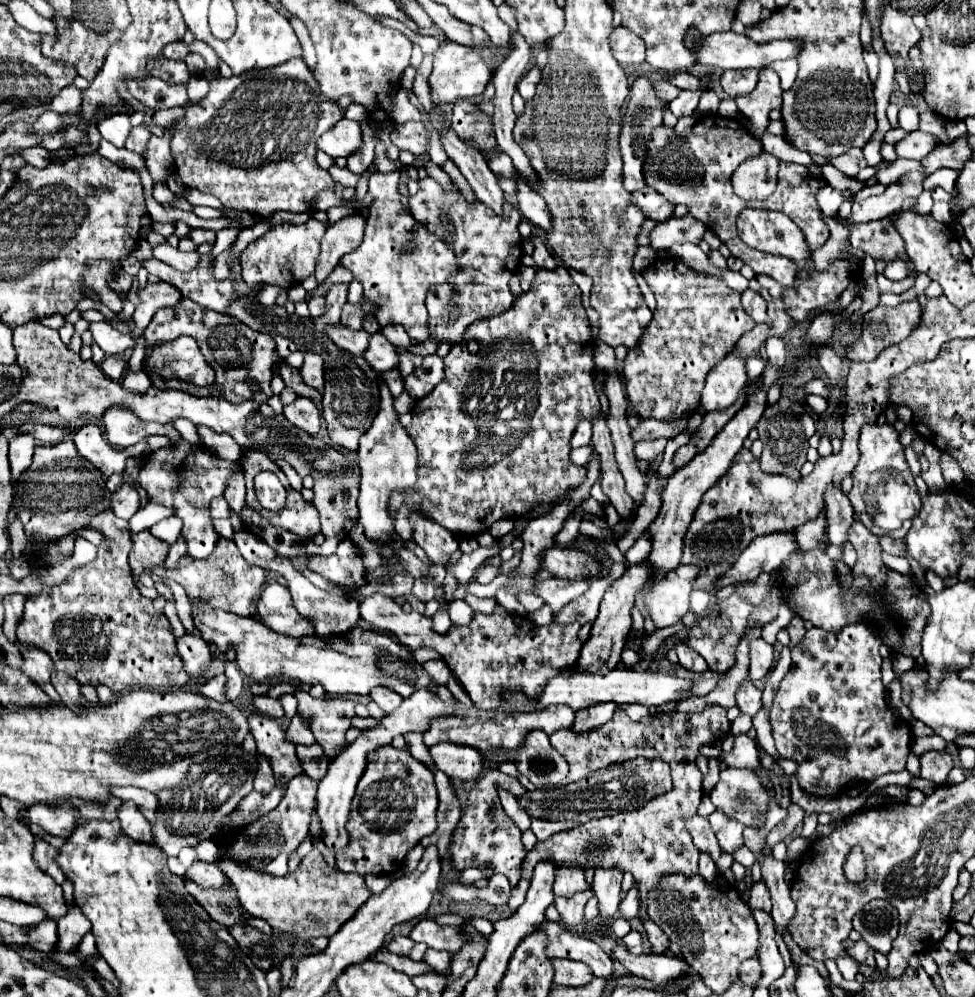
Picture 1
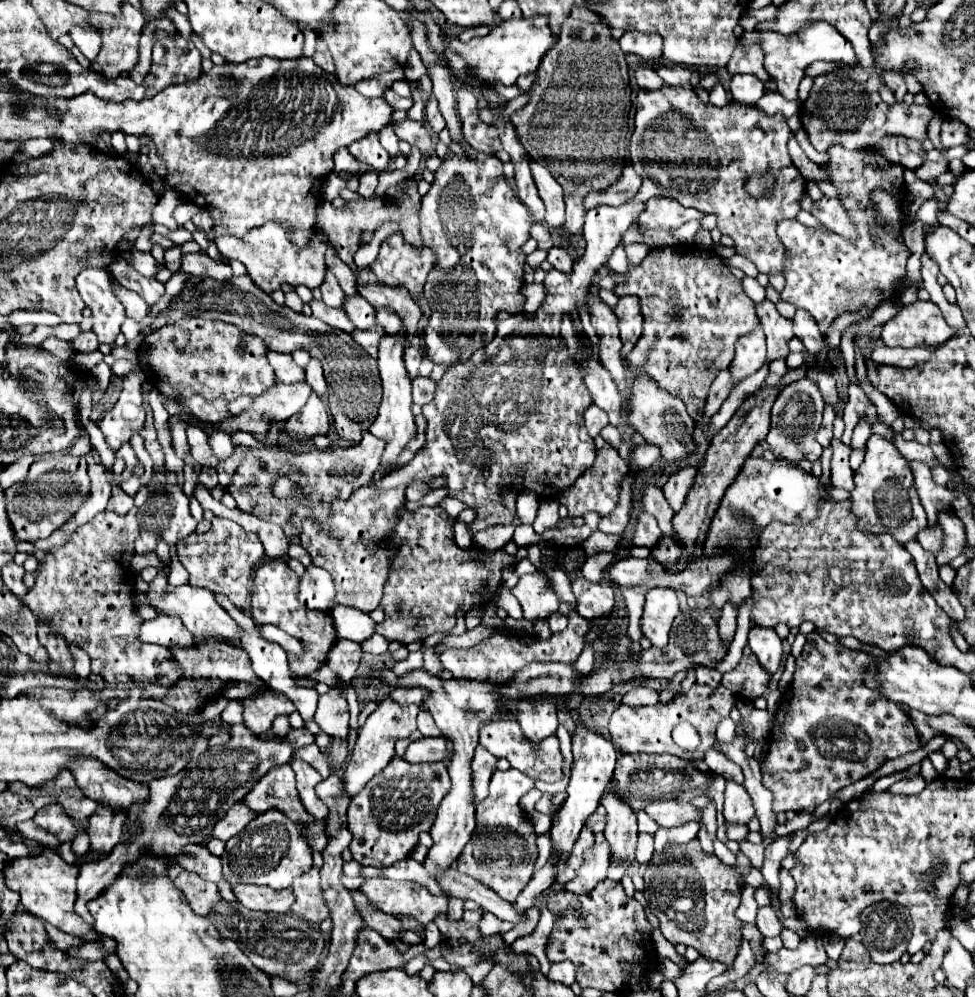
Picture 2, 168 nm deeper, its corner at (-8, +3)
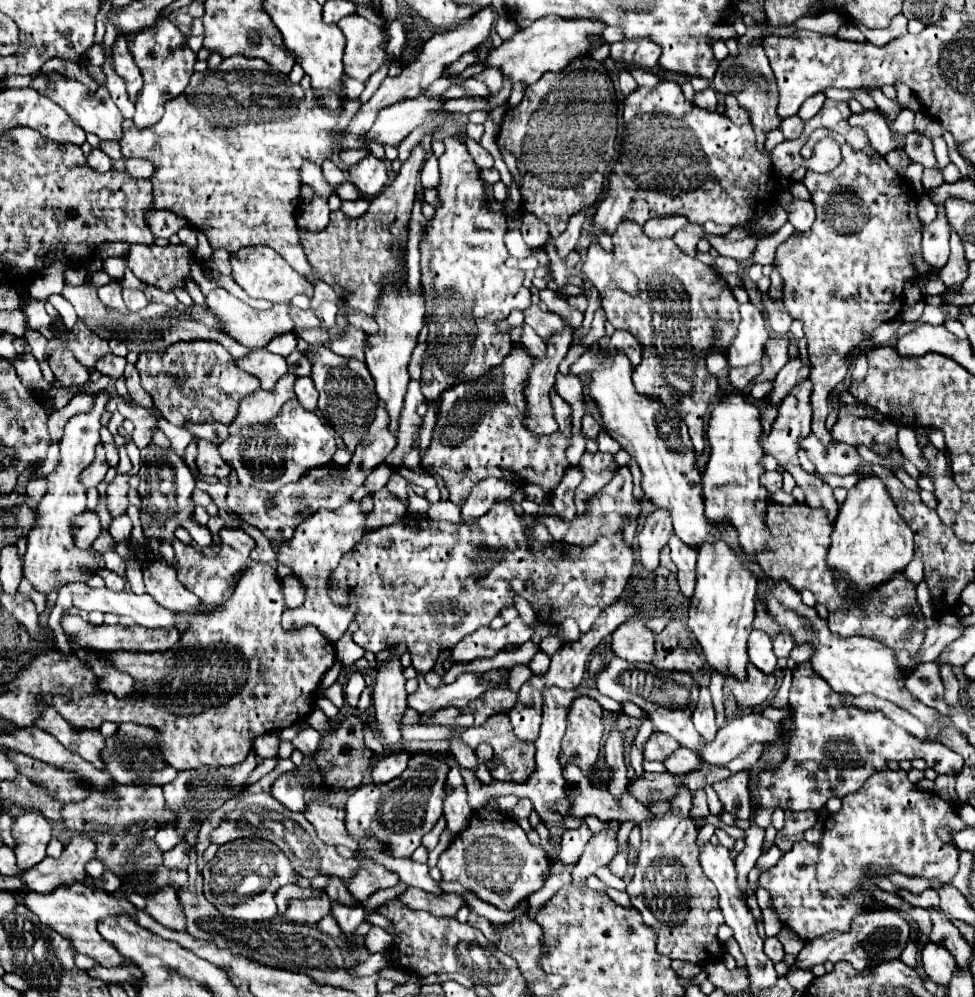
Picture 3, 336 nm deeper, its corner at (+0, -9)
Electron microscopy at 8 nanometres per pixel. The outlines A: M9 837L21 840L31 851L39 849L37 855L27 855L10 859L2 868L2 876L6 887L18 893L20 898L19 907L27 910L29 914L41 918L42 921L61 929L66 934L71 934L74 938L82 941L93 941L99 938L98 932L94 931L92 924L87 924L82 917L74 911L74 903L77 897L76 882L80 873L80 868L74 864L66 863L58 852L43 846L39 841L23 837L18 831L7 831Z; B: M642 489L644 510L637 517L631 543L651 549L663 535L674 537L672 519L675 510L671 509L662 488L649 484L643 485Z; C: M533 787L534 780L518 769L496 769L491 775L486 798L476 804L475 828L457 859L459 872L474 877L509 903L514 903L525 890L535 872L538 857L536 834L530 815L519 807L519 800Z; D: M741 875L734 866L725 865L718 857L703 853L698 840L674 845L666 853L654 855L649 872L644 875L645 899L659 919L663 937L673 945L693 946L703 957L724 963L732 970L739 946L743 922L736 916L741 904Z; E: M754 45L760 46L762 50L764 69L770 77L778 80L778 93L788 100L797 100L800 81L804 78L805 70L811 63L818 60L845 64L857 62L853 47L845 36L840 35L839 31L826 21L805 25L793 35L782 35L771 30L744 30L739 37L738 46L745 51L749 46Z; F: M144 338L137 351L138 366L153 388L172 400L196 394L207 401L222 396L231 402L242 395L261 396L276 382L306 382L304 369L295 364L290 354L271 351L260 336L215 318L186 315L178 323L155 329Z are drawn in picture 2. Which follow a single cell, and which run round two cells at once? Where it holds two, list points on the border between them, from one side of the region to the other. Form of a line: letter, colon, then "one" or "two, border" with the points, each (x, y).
A: one
B: two, border (643, 510), (656, 521), (658, 528), (663, 534)
C: one
D: one
E: one
F: two, border (270, 350), (267, 353), (267, 359), (276, 381)

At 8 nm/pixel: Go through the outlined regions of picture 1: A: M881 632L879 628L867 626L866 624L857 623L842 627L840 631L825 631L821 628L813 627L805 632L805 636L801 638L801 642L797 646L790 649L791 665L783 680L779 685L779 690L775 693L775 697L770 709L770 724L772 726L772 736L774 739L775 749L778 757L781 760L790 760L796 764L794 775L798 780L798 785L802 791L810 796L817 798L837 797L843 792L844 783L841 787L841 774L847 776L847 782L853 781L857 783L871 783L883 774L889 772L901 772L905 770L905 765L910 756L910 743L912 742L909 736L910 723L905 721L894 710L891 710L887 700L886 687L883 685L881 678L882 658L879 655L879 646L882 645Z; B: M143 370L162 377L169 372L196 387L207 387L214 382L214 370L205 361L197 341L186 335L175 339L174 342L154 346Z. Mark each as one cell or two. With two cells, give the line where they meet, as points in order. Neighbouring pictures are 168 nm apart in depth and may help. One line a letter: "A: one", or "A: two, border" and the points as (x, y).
A: one
B: one

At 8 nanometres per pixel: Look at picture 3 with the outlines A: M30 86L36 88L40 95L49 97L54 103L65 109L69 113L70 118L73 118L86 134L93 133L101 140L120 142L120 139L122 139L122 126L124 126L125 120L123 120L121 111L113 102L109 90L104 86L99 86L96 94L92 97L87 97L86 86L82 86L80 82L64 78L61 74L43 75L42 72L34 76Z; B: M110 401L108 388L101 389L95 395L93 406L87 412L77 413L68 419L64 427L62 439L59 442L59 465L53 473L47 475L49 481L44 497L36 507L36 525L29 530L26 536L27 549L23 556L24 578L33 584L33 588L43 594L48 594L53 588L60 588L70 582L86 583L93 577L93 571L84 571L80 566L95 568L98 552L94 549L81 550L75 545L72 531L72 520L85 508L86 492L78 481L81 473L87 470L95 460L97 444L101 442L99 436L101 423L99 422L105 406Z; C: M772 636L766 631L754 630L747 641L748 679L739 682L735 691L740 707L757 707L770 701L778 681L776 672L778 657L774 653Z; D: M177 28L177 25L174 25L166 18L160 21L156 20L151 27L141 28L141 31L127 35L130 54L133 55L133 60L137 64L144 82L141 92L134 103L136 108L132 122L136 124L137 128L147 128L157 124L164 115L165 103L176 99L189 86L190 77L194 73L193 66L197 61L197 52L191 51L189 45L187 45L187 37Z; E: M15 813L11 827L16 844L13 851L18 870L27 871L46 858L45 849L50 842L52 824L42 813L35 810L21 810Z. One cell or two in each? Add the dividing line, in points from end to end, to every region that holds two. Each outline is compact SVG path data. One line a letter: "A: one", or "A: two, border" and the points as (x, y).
A: one
B: one
C: two, border (750, 663), (752, 662), (766, 673), (774, 673)
D: one
E: one

